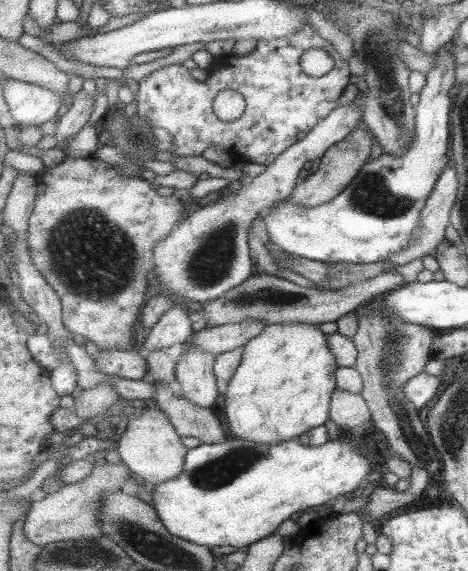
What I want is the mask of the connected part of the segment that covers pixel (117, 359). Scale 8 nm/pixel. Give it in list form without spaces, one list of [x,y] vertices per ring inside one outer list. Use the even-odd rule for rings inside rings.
[[[140,348],[134,351],[123,349],[101,349],[97,366],[110,375],[121,375],[126,379],[146,379],[150,371],[149,358]]]

